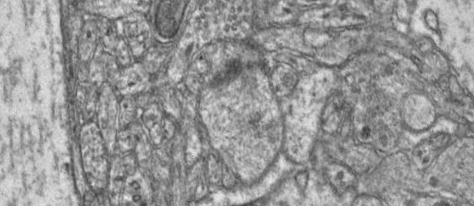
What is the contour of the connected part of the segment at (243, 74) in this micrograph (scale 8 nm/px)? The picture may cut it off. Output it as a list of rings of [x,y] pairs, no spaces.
[[[250,64],[235,68],[224,79],[204,88],[198,95],[198,120],[206,129],[211,148],[236,174],[238,182],[250,185],[258,181],[282,150],[284,126],[268,70],[264,65]]]

